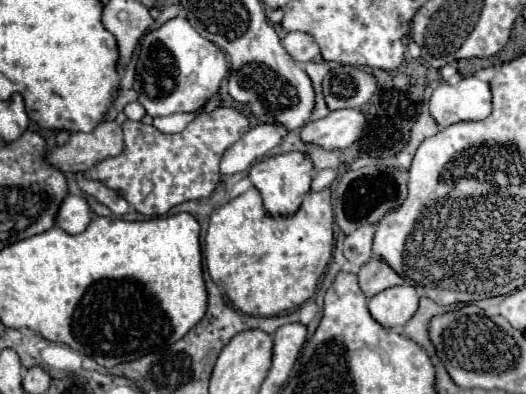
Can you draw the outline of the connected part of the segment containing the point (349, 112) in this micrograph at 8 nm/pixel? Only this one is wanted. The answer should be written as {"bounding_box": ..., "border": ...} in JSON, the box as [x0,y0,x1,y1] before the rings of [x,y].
{"bounding_box":[301,109,367,149],"border":[[[337,109],[337,111],[331,111],[325,119],[309,121],[301,129],[301,139],[307,143],[317,143],[323,149],[347,149],[351,143],[355,143],[361,137],[365,123],[367,119],[359,109]]]}

